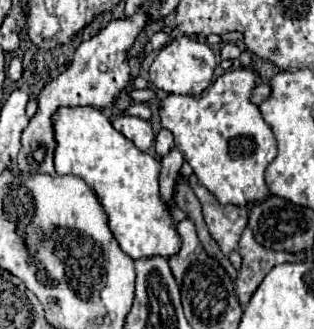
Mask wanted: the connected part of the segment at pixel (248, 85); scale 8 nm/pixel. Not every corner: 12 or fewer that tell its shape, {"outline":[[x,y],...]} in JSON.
{"outline":[[255,69],[159,101],[163,129],[223,205],[269,197],[277,143]]}

